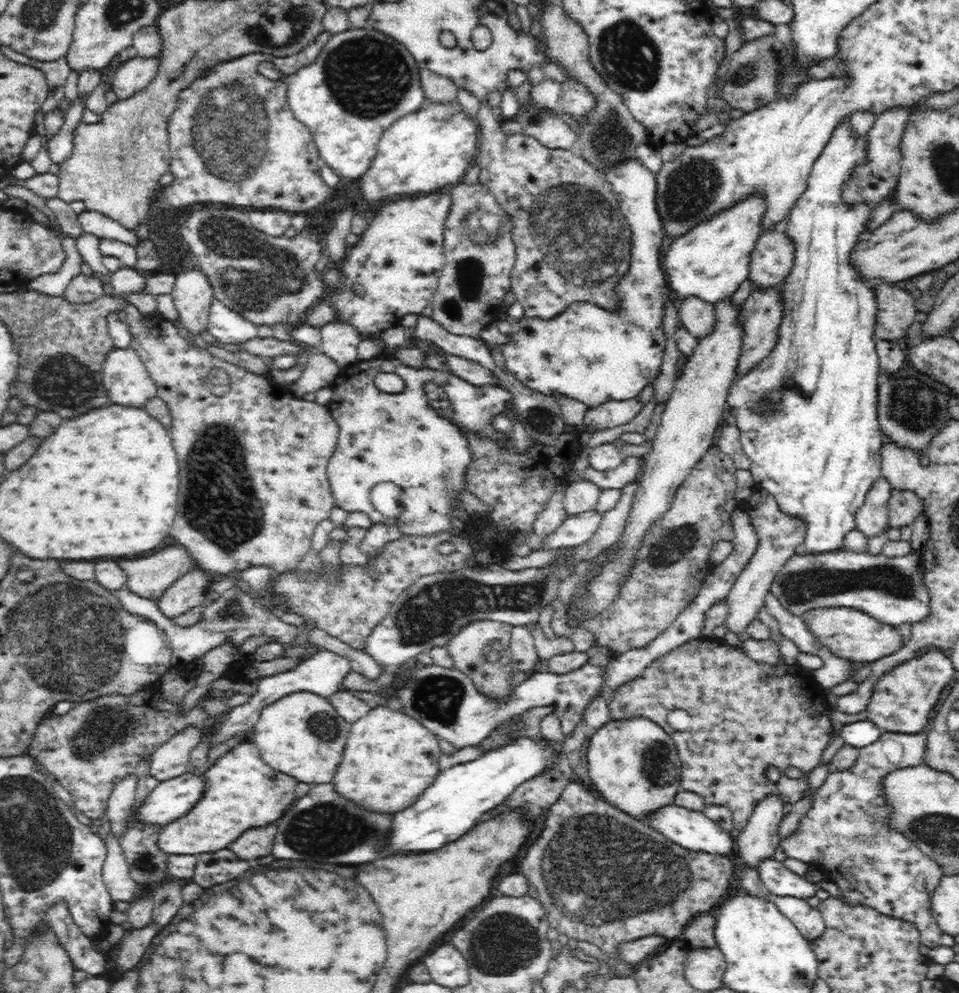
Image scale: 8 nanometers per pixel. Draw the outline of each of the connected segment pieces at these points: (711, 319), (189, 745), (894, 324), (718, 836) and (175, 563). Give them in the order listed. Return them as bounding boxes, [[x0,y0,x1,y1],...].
[[677,298,717,340],[150,727,202,782],[875,283,918,342],[646,805,735,857],[118,546,196,599]]

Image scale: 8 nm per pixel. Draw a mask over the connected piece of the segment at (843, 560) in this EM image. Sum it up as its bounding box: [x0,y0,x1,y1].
[768,550,931,626]

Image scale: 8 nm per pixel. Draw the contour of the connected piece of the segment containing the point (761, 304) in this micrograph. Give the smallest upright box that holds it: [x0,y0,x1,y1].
[738,290,784,377]

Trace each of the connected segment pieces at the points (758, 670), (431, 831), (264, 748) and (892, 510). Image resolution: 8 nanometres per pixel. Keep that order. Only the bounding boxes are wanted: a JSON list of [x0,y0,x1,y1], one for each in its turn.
[[608,638,832,831],[388,737,561,854],[250,691,351,785],[889,489,925,529]]

